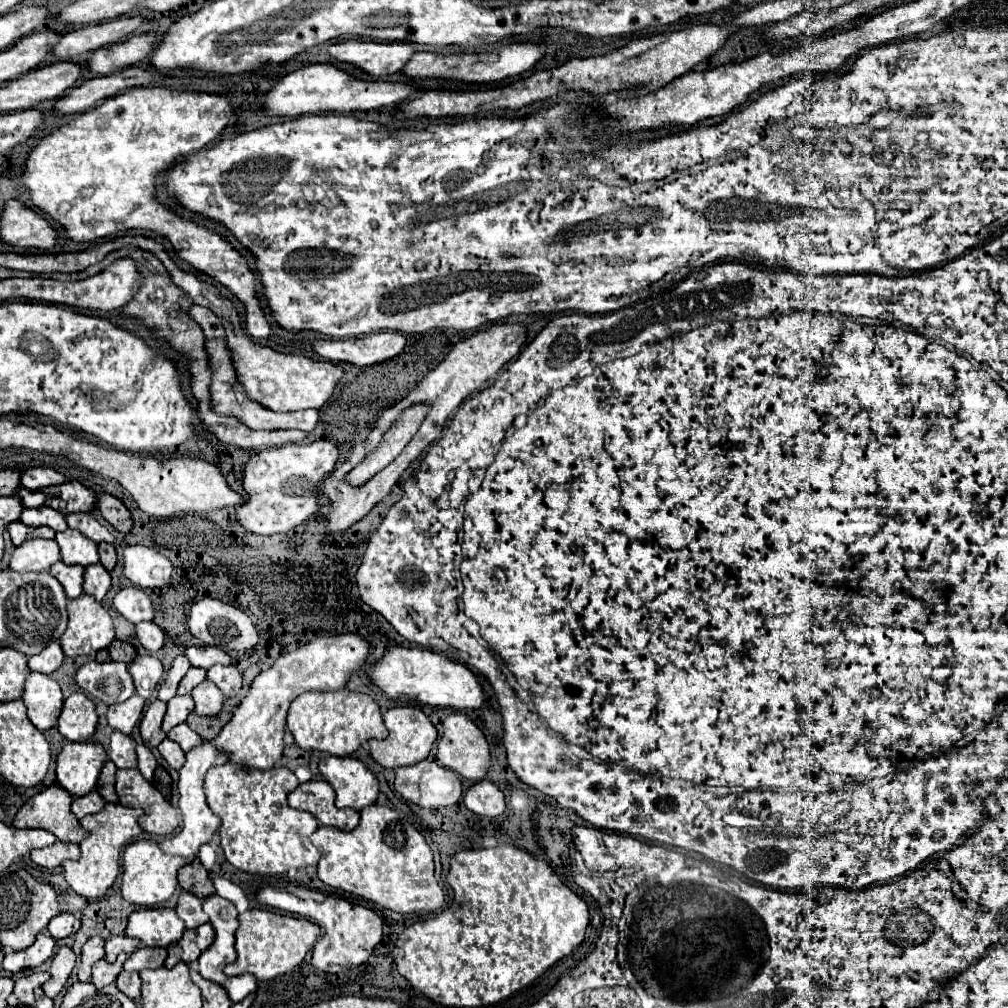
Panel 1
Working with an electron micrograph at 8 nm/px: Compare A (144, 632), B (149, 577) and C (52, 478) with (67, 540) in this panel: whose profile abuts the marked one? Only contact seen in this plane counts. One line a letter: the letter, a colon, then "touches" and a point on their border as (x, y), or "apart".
A: apart
B: apart
C: apart

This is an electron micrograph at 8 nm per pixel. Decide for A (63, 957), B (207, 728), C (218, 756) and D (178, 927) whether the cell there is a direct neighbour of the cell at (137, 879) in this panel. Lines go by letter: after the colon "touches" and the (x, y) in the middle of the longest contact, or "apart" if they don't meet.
A: apart
B: apart
C: touches (172, 854)
D: touches (151, 907)

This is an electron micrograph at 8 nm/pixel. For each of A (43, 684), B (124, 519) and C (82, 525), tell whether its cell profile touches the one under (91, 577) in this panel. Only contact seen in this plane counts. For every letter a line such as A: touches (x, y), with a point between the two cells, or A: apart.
A: apart
B: apart
C: apart

